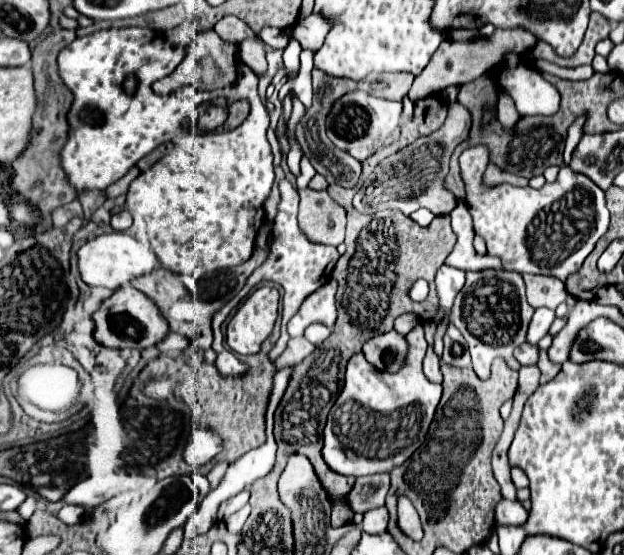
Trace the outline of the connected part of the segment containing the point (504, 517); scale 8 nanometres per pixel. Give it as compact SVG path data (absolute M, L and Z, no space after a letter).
M500 500L496 506L496 524L512 524L522 526L528 520L528 510L520 502Z

